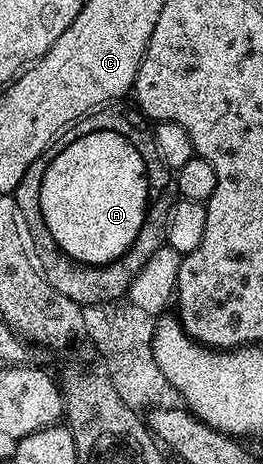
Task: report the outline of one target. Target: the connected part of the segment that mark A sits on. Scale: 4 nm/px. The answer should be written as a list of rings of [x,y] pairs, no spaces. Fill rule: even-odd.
[[[100,131],[88,133],[64,148],[44,173],[40,189],[40,205],[44,221],[57,241],[60,250],[79,265],[104,266],[116,261],[136,241],[146,217],[152,196],[146,180],[146,161],[127,136],[118,132]]]

